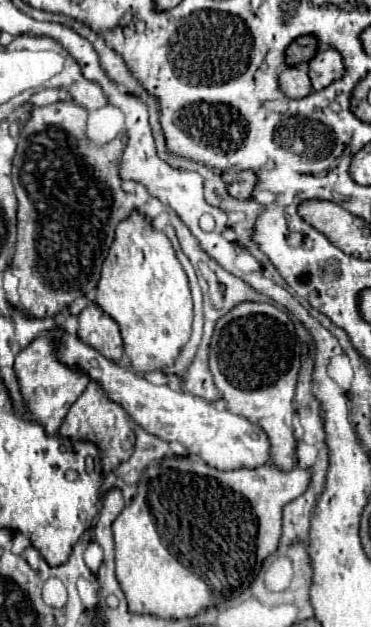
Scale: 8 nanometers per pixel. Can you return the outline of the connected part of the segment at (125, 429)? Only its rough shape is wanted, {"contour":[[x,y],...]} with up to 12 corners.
{"contour":[[98,381],[70,407],[58,433],[102,449],[106,475],[130,459],[132,417]]}

